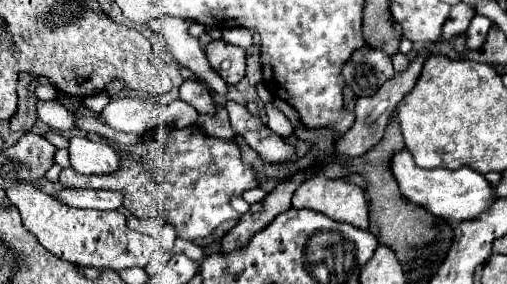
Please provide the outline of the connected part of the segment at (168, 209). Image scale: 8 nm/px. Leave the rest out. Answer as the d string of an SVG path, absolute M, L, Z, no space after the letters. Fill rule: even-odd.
M189 126L189 128L181 128L181 130L177 130L177 128L173 128L173 130L159 130L153 136L143 138L141 144L135 144L135 146L123 146L123 144L117 144L117 142L111 142L111 144L115 144L119 150L129 150L129 152L141 156L145 162L137 164L137 162L123 160L121 170L117 170L115 174L103 174L103 176L97 176L97 174L81 176L81 174L75 174L73 168L65 168L65 170L61 170L61 176L59 176L61 186L63 188L117 190L117 192L123 194L123 208L125 210L129 210L133 216L139 216L139 218L155 218L155 216L167 218L175 226L179 238L183 238L183 240L195 240L195 238L209 236L225 220L237 218L239 214L233 212L233 208L229 204L231 198L233 196L241 196L245 190L251 190L251 188L259 186L257 170L251 168L251 166L245 166L241 162L241 150L237 148L235 142L203 136L197 126ZM151 164L157 164L163 170L167 170L167 180L163 184L155 184L153 182L151 172L149 172Z

